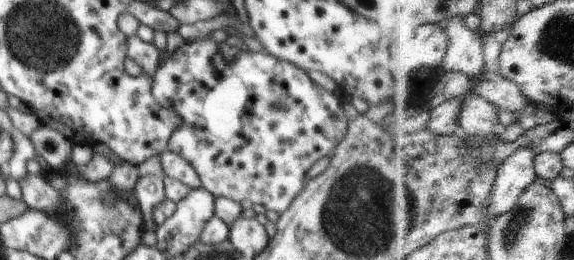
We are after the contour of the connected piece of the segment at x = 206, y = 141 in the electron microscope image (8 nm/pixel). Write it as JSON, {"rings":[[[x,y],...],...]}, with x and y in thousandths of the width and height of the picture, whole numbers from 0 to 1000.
{"rings":[[[357,146],[343,150],[312,181],[300,212],[289,212],[280,231],[277,265],[265,300],[265,362],[270,388],[287,419],[301,419],[301,435],[308,435],[319,458],[319,473],[298,515],[289,573],[315,596],[333,642],[340,646],[354,723],[364,735],[373,762],[392,754],[415,777],[430,765],[437,781],[460,788],[465,808],[476,804],[476,812],[486,812],[486,819],[500,812],[503,788],[510,781],[510,765],[535,712],[535,662],[556,612],[563,612],[566,596],[573,596],[577,581],[580,585],[584,565],[598,542],[598,527],[605,519],[605,496],[608,496],[606,458],[598,423],[598,392],[587,358],[566,346],[559,327],[545,315],[531,269],[521,265],[516,250],[497,231],[483,227],[472,208],[465,212],[465,204],[444,204],[434,188],[420,188],[409,227],[402,242],[395,242],[376,158],[371,162]]]}

